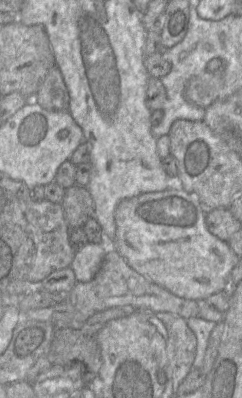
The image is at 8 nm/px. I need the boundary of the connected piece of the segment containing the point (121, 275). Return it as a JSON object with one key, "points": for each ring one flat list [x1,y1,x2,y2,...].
{"points":[[108,244,108,251,100,269,88,282,76,282,66,300,74,306,76,313,67,326,81,326,97,312,113,307,132,308,134,311,168,312,184,319,198,317,199,306,195,300,181,298,151,282,136,272,126,260]]}

